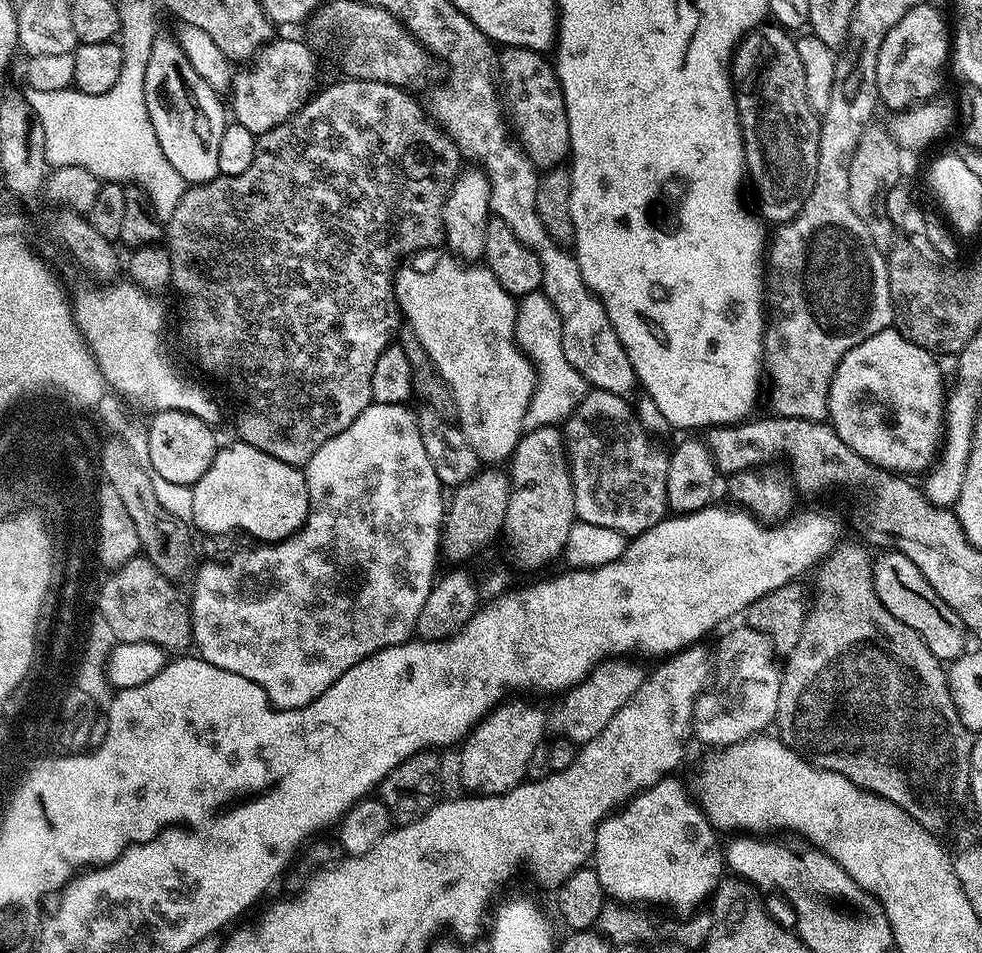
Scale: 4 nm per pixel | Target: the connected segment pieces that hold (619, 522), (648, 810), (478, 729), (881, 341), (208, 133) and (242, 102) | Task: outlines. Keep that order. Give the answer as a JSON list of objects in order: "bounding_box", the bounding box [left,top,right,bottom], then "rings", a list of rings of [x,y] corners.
[{"bounding_box":[562,388,669,538],"rings":[[[592,388],[562,425],[564,450],[568,457],[568,472],[572,476],[574,510],[577,521],[606,526],[606,530],[618,530],[625,538],[635,538],[669,515],[666,498],[667,451],[663,452],[644,433],[636,421],[629,401],[618,394],[610,394],[601,388]]]},{"bounding_box":[594,778,726,912],"rings":[[[665,778],[645,792],[639,792],[622,810],[608,816],[598,826],[594,853],[598,882],[602,882],[605,893],[613,901],[628,906],[665,904],[676,912],[692,912],[711,897],[726,872],[726,856],[716,836],[717,829],[694,803],[689,791],[687,794],[676,778]]]},{"bounding_box":[460,703,545,796],"rings":[[[501,703],[492,709],[467,736],[460,748],[460,784],[463,791],[477,796],[503,796],[511,788],[516,788],[526,777],[526,762],[530,762],[530,754],[545,743],[544,716],[536,708],[528,704]]]},{"bounding_box":[827,327,946,474],"rings":[[[895,327],[882,330],[878,334],[866,338],[866,342],[854,346],[854,350],[850,350],[842,358],[842,362],[838,366],[838,370],[832,379],[830,394],[828,395],[827,419],[830,421],[832,429],[838,434],[838,438],[842,438],[842,442],[846,442],[846,446],[850,446],[850,450],[857,452],[859,456],[869,460],[869,462],[875,464],[877,468],[886,468],[888,471],[897,474],[912,474],[908,472],[920,471],[920,473],[923,473],[925,469],[937,459],[938,449],[941,447],[942,433],[944,431],[946,387],[944,388],[944,376],[940,373],[940,368],[936,363],[938,363],[938,360],[933,353],[914,346],[914,342],[907,340]]]},{"bounding_box":[144,35,226,185],"rings":[[[157,35],[154,46],[150,50],[150,62],[146,62],[146,82],[144,83],[146,94],[146,110],[150,114],[150,122],[154,126],[154,134],[158,134],[158,146],[162,146],[162,152],[176,170],[182,174],[182,178],[189,185],[204,183],[213,180],[220,175],[218,170],[218,142],[222,142],[222,134],[226,123],[226,108],[220,105],[221,97],[194,70],[190,64],[190,58],[182,50],[177,37]]]},{"bounding_box":[230,38,318,137],"rings":[[[276,38],[271,44],[260,50],[252,66],[253,68],[249,72],[237,71],[235,73],[230,90],[230,97],[232,96],[230,112],[231,115],[232,112],[236,115],[233,116],[235,123],[246,126],[246,130],[250,130],[258,137],[263,132],[269,132],[274,126],[286,122],[303,104],[307,104],[312,99],[318,88],[318,83],[316,84],[316,56],[300,40]]]}]

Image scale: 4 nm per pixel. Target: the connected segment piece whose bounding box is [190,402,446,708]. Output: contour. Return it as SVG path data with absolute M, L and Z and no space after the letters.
M373 402L366 410L362 410L362 414L358 414L358 418L354 418L349 428L330 438L330 442L326 442L308 459L303 469L304 480L308 483L308 517L293 536L287 536L279 542L264 542L259 546L252 546L256 548L246 549L245 552L236 552L221 564L212 560L196 572L196 581L192 584L192 600L190 599L195 651L201 660L222 670L230 670L230 674L242 674L242 678L250 678L250 682L262 686L269 704L277 708L301 708L314 702L330 686L334 686L334 682L338 682L338 678L342 678L346 670L358 666L358 662L370 658L370 654L384 648L407 644L416 631L418 614L422 614L422 606L426 606L426 598L438 576L436 556L438 560L440 530L444 527L446 511L446 492L438 478L434 462L430 462L430 454L426 454L426 446L422 444L417 413L412 413L410 409L408 404Z

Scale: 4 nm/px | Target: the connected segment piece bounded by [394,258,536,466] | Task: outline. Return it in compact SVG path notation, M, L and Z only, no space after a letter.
M455 259L440 260L433 268L419 272L404 268L395 273L396 303L406 317L407 327L422 342L432 365L452 388L456 420L463 443L474 450L485 465L500 466L511 457L526 429L524 419L536 385L536 372L527 356L516 346L517 301L494 278L486 266L465 266Z

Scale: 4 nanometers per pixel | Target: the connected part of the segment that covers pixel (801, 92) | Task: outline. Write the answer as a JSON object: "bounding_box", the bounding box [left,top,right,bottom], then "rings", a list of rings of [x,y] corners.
{"bounding_box":[730,22,820,226],"rings":[[[775,22],[761,23],[737,44],[730,75],[740,113],[746,172],[751,183],[756,183],[760,199],[759,215],[772,226],[786,224],[800,213],[814,186],[820,141],[820,116],[808,105],[795,39]]]}

